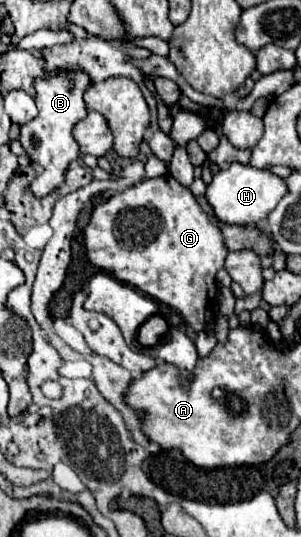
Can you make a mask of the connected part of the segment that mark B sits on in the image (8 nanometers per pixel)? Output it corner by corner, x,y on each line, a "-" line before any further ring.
55,71
53,75
45,75
35,79
35,101
39,109
39,117
25,123
21,127
21,143
25,151
29,153
31,161
43,167
43,173
37,175
37,179
31,183
31,189
37,197
49,195
53,189
57,189
63,183
63,175
71,161
79,157
79,145
73,137
73,127
77,121
87,117
87,105
83,101
83,93
89,87
91,79
85,71

